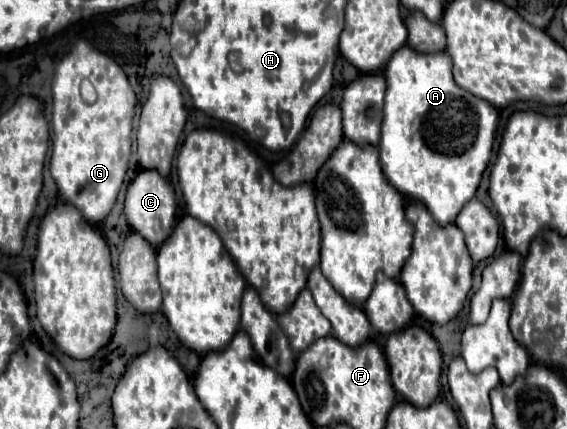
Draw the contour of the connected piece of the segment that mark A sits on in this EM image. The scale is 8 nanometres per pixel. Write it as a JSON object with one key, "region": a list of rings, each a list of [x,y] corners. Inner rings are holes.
{"region":[[[404,45],[388,61],[384,77],[388,87],[382,139],[378,145],[382,173],[396,191],[400,191],[410,201],[422,203],[440,227],[450,225],[456,221],[456,215],[462,211],[462,207],[476,195],[482,173],[490,163],[498,111],[486,101],[480,101],[472,93],[460,89],[452,81],[452,59],[446,53],[422,55]]]}

